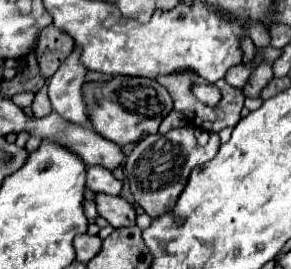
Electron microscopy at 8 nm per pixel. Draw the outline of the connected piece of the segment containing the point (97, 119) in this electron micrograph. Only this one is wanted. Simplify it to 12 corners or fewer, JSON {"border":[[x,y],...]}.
{"border":[[152,78],[82,86],[88,120],[116,144],[156,134],[172,98]]}

